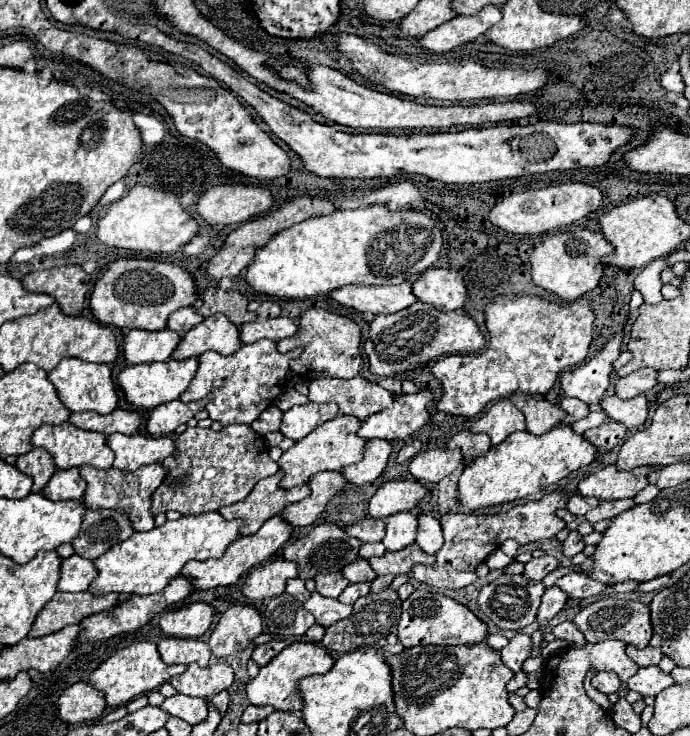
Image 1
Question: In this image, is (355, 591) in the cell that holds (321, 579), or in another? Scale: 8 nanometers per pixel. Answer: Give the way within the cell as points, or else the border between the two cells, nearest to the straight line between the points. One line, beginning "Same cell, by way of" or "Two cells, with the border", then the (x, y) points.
Two cells, with the border (338, 599), (340, 597), (340, 594), (342, 593), (342, 590), (344, 590), (344, 588), (346, 588), (346, 586), (348, 586), (348, 584), (351, 583)

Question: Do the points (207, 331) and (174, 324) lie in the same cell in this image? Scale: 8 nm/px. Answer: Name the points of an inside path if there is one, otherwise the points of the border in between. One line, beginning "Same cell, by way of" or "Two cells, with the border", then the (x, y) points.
Two cells, with the border (181, 337), (185, 336), (192, 328), (194, 328), (194, 326), (197, 326), (198, 324), (205, 322), (205, 318)

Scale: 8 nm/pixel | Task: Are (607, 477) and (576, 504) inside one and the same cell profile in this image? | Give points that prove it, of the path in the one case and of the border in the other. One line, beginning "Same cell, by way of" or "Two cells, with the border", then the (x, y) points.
Two cells, with the border (577, 493), (579, 493), (579, 495), (583, 496), (584, 498), (592, 497), (597, 498), (599, 501)

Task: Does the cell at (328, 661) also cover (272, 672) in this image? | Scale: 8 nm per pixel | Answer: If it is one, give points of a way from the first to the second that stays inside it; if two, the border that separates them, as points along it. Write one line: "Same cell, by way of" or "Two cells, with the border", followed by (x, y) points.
Same cell, by way of (307, 670)

